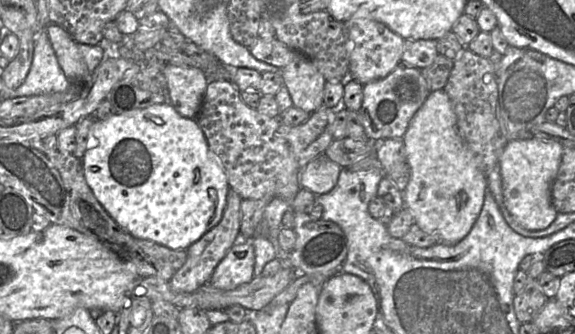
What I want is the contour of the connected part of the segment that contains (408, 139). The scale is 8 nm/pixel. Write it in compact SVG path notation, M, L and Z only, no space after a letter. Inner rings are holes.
M443 89L431 92L414 114L403 136L403 143L411 172L409 183L403 191L405 207L410 210L415 223L424 232L435 236L438 243L458 243L466 237L478 219L488 187L486 175L478 168L473 153L459 134L456 114Z

